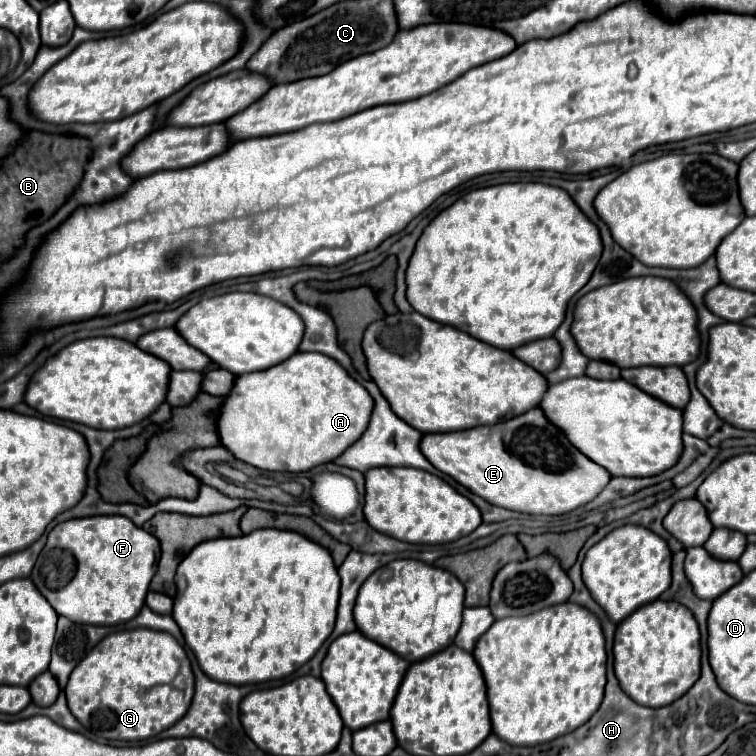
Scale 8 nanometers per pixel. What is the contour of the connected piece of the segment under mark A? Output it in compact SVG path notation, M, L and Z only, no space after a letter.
M294 353L286 361L246 375L238 375L234 389L226 395L216 429L220 443L240 461L262 471L310 471L316 465L334 461L342 455L366 429L372 415L372 397L356 383L334 359L322 353Z

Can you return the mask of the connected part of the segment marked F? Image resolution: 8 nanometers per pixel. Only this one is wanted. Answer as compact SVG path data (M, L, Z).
M122 515L58 523L38 555L30 579L58 615L88 625L118 625L138 615L158 567L158 539Z

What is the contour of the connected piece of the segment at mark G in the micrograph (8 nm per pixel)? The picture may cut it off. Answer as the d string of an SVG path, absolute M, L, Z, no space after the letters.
M132 629L106 635L74 667L64 693L72 715L96 737L142 741L184 717L194 695L194 675L186 651L170 633Z

